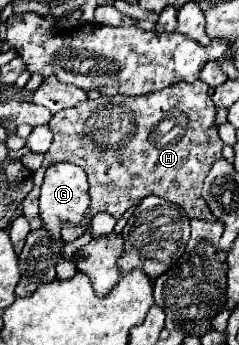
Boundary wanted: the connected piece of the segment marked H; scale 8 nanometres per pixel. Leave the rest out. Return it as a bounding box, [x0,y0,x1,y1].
[23,80,223,242]

